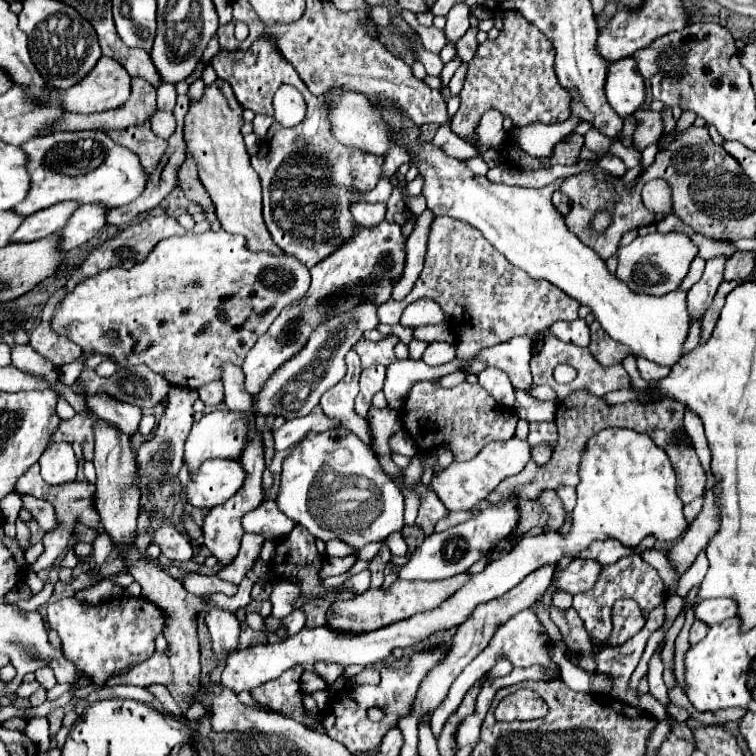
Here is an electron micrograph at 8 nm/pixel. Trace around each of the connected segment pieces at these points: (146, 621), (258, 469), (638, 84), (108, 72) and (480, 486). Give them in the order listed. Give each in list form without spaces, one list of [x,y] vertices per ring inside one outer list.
[[[62,598],[48,606],[48,624],[58,630],[64,654],[94,682],[106,682],[116,670],[144,662],[154,654],[154,640],[162,634],[164,616],[160,608],[142,598],[116,598],[96,606]]]
[[[252,428],[252,442],[248,444],[248,448],[242,454],[242,464],[244,464],[244,472],[248,472],[248,480],[244,480],[240,492],[236,492],[236,496],[232,496],[230,500],[226,500],[224,504],[212,508],[206,514],[206,522],[204,522],[204,546],[212,552],[212,556],[218,558],[218,562],[222,566],[232,564],[232,560],[238,554],[240,548],[240,540],[244,536],[244,528],[242,528],[242,516],[244,512],[250,512],[252,508],[258,508],[258,504],[262,504],[264,500],[264,492],[262,492],[262,472],[264,472],[264,446],[262,446],[262,438],[256,432],[256,428]]]
[[[632,58],[612,62],[606,78],[606,96],[620,118],[630,118],[646,100],[644,80]]]
[[[102,56],[96,64],[96,68],[92,68],[92,72],[88,76],[84,76],[84,80],[76,82],[72,88],[68,90],[60,90],[60,102],[64,104],[66,112],[78,112],[78,114],[96,114],[96,112],[106,112],[106,110],[114,110],[120,108],[130,96],[130,76],[124,70],[122,64],[118,64],[112,58]]]
[[[510,438],[506,441],[493,441],[487,444],[472,460],[452,462],[444,472],[432,480],[432,490],[438,494],[442,504],[452,510],[470,510],[476,502],[484,500],[504,478],[518,474],[530,462],[528,440]]]

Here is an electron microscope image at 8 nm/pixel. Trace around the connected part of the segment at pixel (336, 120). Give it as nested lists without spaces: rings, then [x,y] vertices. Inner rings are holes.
[[[334,88],[334,90],[326,92],[326,96],[330,96],[332,108],[328,108],[328,118],[330,118],[332,134],[336,136],[336,140],[340,140],[342,144],[362,148],[370,154],[384,156],[386,150],[392,146],[392,138],[388,134],[388,128],[384,128],[384,122],[380,120],[376,108],[372,108],[372,104],[368,104],[370,100],[366,98],[366,94],[362,94],[362,92],[342,92],[340,88]]]

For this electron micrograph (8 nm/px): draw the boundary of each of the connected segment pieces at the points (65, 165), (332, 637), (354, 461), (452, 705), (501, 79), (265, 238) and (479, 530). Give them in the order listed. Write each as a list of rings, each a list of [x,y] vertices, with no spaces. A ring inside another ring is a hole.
[[[100,130],[56,132],[52,136],[28,140],[28,144],[22,144],[20,148],[28,156],[28,174],[32,180],[26,200],[12,208],[20,216],[30,216],[66,200],[74,200],[78,204],[100,204],[104,208],[124,206],[140,196],[148,182],[138,156],[108,140],[108,136]]]
[[[606,428],[600,434],[592,436],[582,458],[580,484],[576,486],[576,492],[574,524],[566,534],[546,532],[544,536],[522,536],[520,544],[488,562],[488,566],[480,574],[472,576],[438,608],[420,612],[408,620],[400,620],[366,634],[340,634],[330,628],[326,630],[326,626],[306,626],[296,636],[282,642],[228,652],[226,668],[222,672],[222,684],[232,688],[234,692],[252,690],[268,680],[278,678],[294,664],[312,666],[318,660],[336,662],[342,666],[372,666],[377,662],[386,662],[394,648],[408,648],[426,640],[426,634],[430,638],[432,634],[458,628],[464,620],[468,620],[468,616],[472,616],[476,604],[504,596],[536,568],[554,566],[564,556],[578,558],[580,552],[588,548],[588,544],[592,544],[592,540],[614,538],[624,546],[636,548],[646,536],[654,536],[660,542],[674,542],[688,528],[688,520],[682,514],[682,500],[676,496],[674,468],[666,452],[652,440],[648,440],[646,434],[638,434],[626,428]]]
[[[344,428],[308,432],[296,444],[282,464],[276,504],[316,538],[324,542],[340,538],[358,550],[368,542],[384,542],[392,532],[404,528],[404,496],[400,488],[384,474],[372,448]],[[352,496],[362,496],[362,502]]]
[[[526,608],[526,610],[518,612],[516,616],[512,616],[512,620],[508,620],[504,626],[500,626],[500,628],[496,630],[496,634],[492,636],[490,644],[488,644],[488,648],[484,648],[484,652],[480,652],[480,656],[476,656],[476,658],[472,660],[472,664],[468,664],[468,668],[464,668],[464,672],[462,672],[462,674],[456,678],[456,682],[450,686],[450,690],[448,690],[446,698],[442,700],[440,708],[436,708],[436,714],[432,714],[432,724],[430,724],[432,734],[434,734],[434,736],[440,736],[440,728],[444,728],[444,720],[448,720],[448,716],[456,710],[456,704],[460,704],[460,700],[464,698],[464,692],[468,692],[468,688],[470,688],[480,676],[484,676],[484,672],[488,672],[488,670],[496,664],[496,660],[498,660],[500,656],[508,658],[514,666],[522,666],[522,668],[532,666],[532,664],[542,664],[542,666],[546,666],[546,668],[556,668],[556,664],[554,664],[554,662],[550,660],[550,656],[548,656],[550,648],[552,648],[552,640],[548,638],[544,626],[540,624],[540,620],[536,618],[536,614],[534,614],[532,608]]]
[[[504,12],[504,16],[506,16],[504,32],[500,32],[500,36],[496,40],[486,40],[484,44],[480,44],[474,58],[468,62],[464,88],[460,92],[460,108],[452,120],[452,132],[472,146],[476,144],[474,128],[480,122],[480,116],[492,108],[502,112],[502,116],[512,118],[514,126],[524,126],[524,124],[530,124],[536,120],[546,122],[546,124],[564,122],[570,116],[570,94],[556,80],[552,44],[548,42],[548,38],[542,32],[538,32],[534,26],[530,26],[528,20],[520,18],[518,12]]]
[[[216,80],[206,86],[200,102],[192,102],[186,114],[184,140],[188,144],[188,152],[194,156],[200,172],[200,180],[210,194],[218,220],[226,232],[242,234],[246,238],[248,248],[252,252],[272,252],[284,254],[272,240],[264,218],[262,218],[262,188],[260,178],[250,166],[250,156],[242,138],[242,112],[244,108],[238,104],[232,88],[224,80]]]
[[[512,494],[506,502],[490,504],[484,508],[478,516],[452,526],[440,534],[430,534],[420,548],[416,548],[408,562],[400,568],[402,580],[444,580],[454,574],[466,572],[474,562],[478,562],[486,552],[490,552],[494,546],[500,544],[500,540],[506,540],[512,530],[518,526],[518,500],[516,494]]]

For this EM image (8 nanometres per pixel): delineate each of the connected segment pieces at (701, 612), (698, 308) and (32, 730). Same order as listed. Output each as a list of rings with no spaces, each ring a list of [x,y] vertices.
[[[712,598],[712,600],[704,600],[696,606],[694,616],[696,620],[712,626],[718,624],[726,618],[732,618],[736,614],[736,602],[730,598]]]
[[[724,256],[712,258],[706,262],[706,270],[700,278],[700,282],[696,282],[690,290],[688,290],[688,298],[686,298],[686,306],[688,306],[688,314],[690,320],[702,320],[704,312],[708,310],[708,304],[712,304],[712,296],[716,294],[716,288],[722,282],[722,272],[724,272]]]
[[[35,717],[28,720],[24,732],[36,744],[39,751],[49,750],[52,738],[47,718]]]

